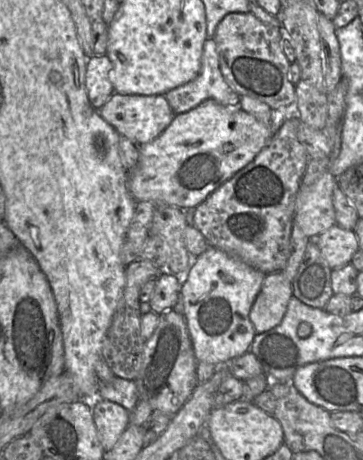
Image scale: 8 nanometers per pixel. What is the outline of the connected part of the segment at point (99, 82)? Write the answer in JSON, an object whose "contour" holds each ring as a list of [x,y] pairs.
{"contour":[[[106,54],[93,55],[88,59],[86,89],[90,103],[98,112],[114,93],[114,87],[110,80],[112,69],[112,62]]]}

